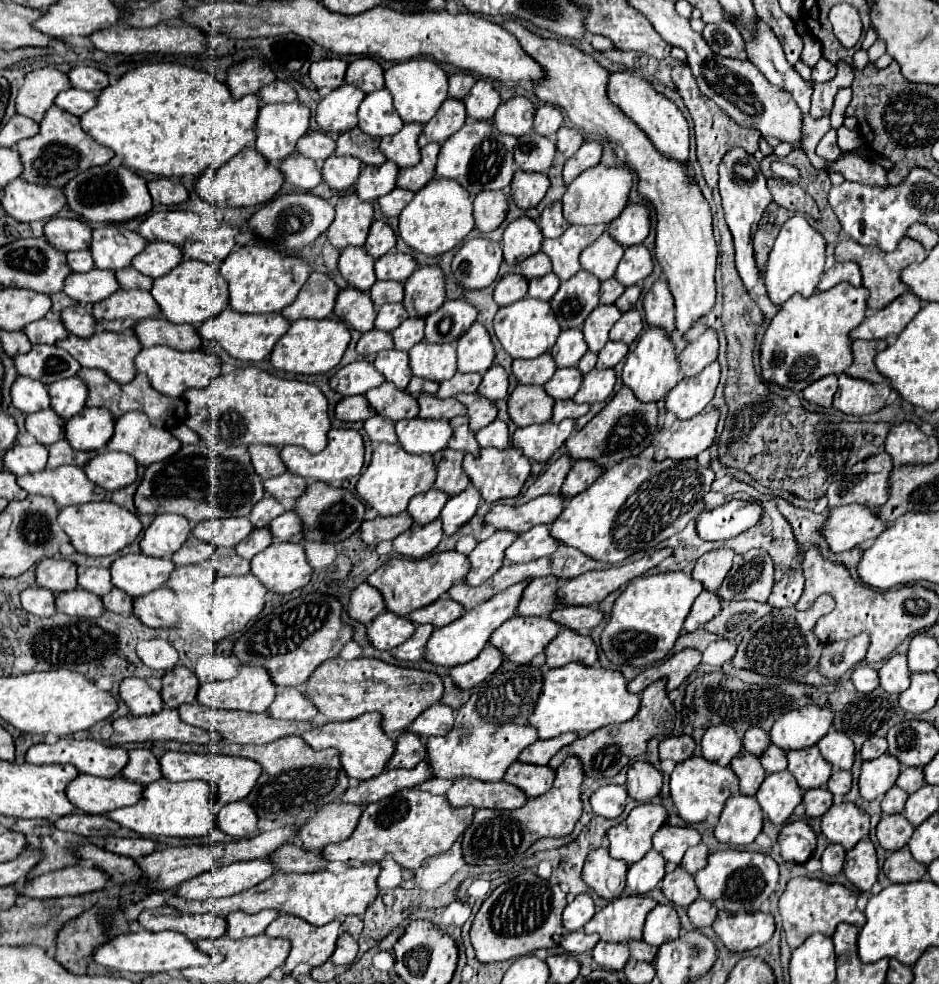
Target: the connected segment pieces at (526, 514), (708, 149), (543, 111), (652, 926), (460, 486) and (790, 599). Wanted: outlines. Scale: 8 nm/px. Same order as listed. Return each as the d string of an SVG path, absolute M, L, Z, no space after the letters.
M542 494L522 506L508 506L496 504L486 514L486 524L492 524L496 530L512 530L512 532L526 532L536 524L552 524L554 518L564 510L566 504L564 494Z
M676 66L672 70L672 80L678 88L678 94L684 98L684 104L694 120L696 154L698 154L698 162L700 162L702 172L704 172L704 180L708 182L710 188L714 188L718 182L718 164L720 164L722 156L726 154L726 150L730 150L732 146L742 146L748 154L754 154L758 150L758 140L762 134L758 134L758 130L746 130L746 128L738 126L726 112L722 112L722 109L718 108L712 100L706 98L698 90L698 84L696 84L692 72L688 70L688 66Z
M544 104L536 110L536 116L534 116L534 132L536 134L554 136L560 126L562 126L562 110L560 108L556 108L552 104Z
M658 904L646 918L642 940L654 946L660 946L664 942L676 940L678 932L680 932L680 920L678 920L676 910L672 906Z
M444 448L434 454L434 466L436 466L436 490L446 492L448 496L456 496L458 492L466 490L468 476L462 470L462 452L454 452L450 448Z
M790 568L774 584L774 590L772 590L770 598L768 598L768 604L772 608L790 608L790 606L794 606L798 602L802 590L804 590L802 568Z

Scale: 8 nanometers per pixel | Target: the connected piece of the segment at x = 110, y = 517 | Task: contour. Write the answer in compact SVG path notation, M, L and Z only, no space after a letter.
M90 502L90 504L76 504L66 506L58 514L58 524L68 534L72 546L86 556L108 556L120 552L124 546L134 542L134 538L140 534L142 524L136 518L136 514L128 512L126 508L114 504L114 502Z

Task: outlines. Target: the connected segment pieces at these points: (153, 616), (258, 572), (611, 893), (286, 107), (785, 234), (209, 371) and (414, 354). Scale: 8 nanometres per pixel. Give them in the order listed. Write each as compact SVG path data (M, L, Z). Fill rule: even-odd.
M162 586L134 600L134 616L148 628L170 628L176 624L176 594Z
M274 542L270 544L266 550L262 550L260 554L256 554L250 562L250 572L254 574L266 590L276 592L276 594L290 594L302 586L306 586L310 582L312 576L312 568L306 562L304 556L304 546L302 544L290 544L290 542Z
M596 848L584 862L582 878L584 882L604 900L618 898L626 886L628 864L610 858L606 848Z
M298 102L266 104L256 118L256 150L272 164L294 154L296 140L308 130L310 110Z
M796 214L790 220L786 220L774 242L764 272L764 284L770 300L774 304L784 304L794 294L802 294L806 298L812 296L824 270L824 250L826 250L824 236L816 228L812 228L806 218Z
M152 346L136 356L136 370L146 374L152 388L170 398L180 398L188 388L206 388L212 378L220 374L220 358L206 354L202 350L178 352L168 346Z
M422 340L410 348L408 356L410 356L412 376L444 382L456 374L454 344L428 344Z

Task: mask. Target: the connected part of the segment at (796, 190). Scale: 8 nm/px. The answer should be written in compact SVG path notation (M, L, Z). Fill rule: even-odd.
M770 178L768 180L768 186L770 186L770 192L772 192L774 202L778 202L780 206L784 206L788 210L796 210L796 212L806 212L806 214L810 214L814 218L820 216L818 214L818 206L812 200L812 196L808 196L798 184Z

